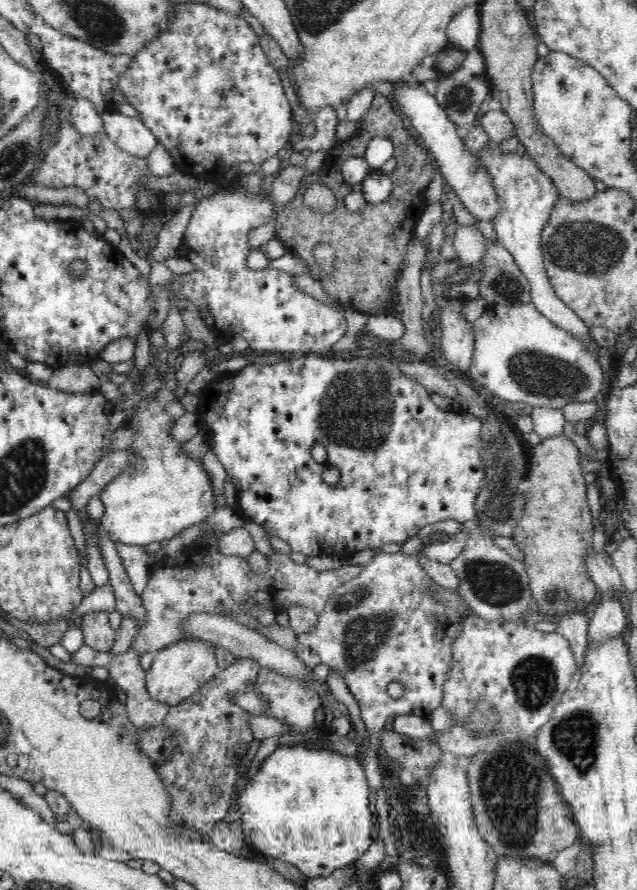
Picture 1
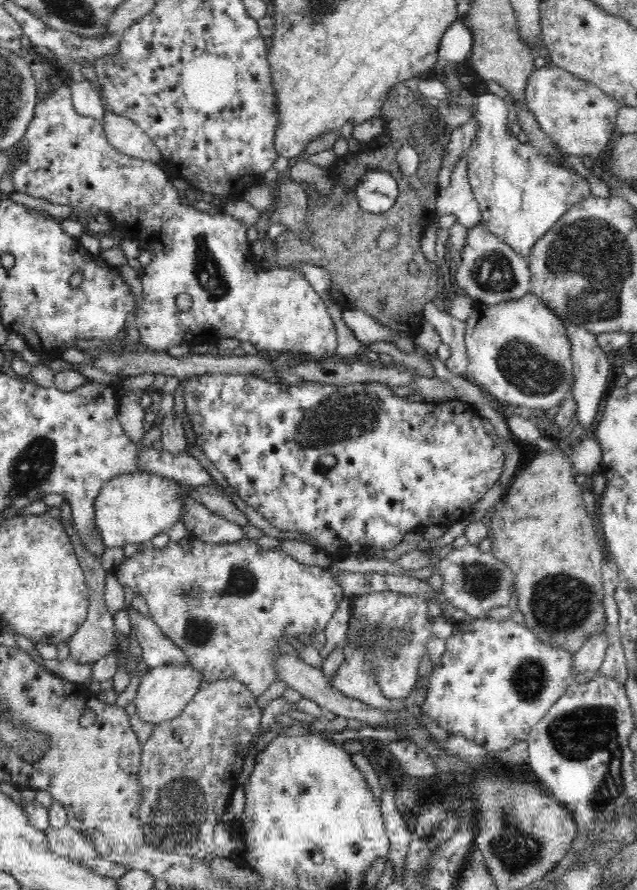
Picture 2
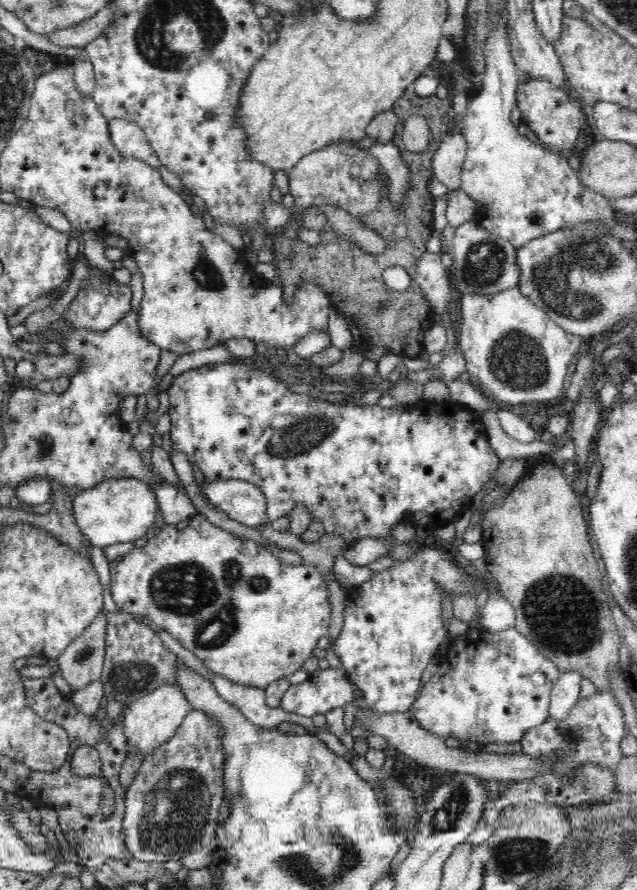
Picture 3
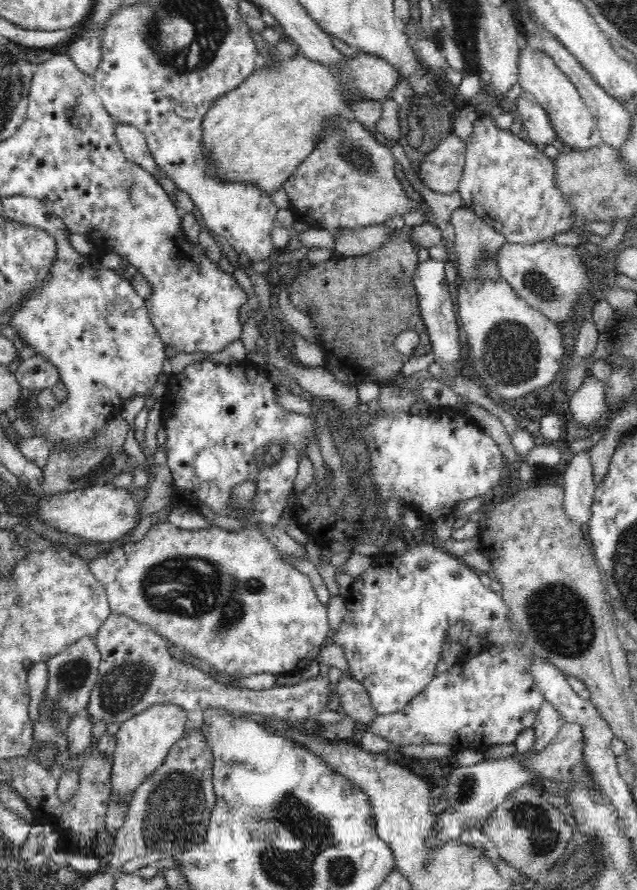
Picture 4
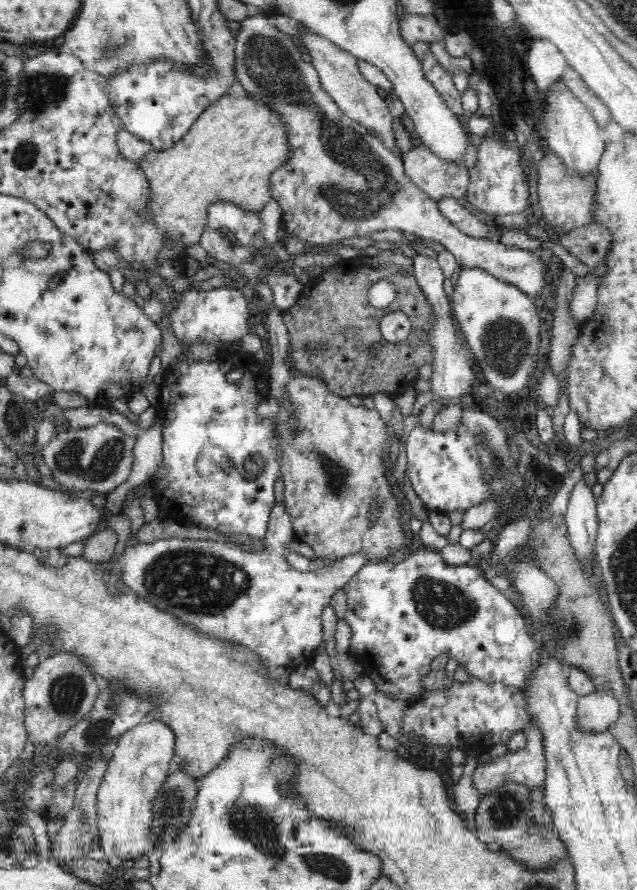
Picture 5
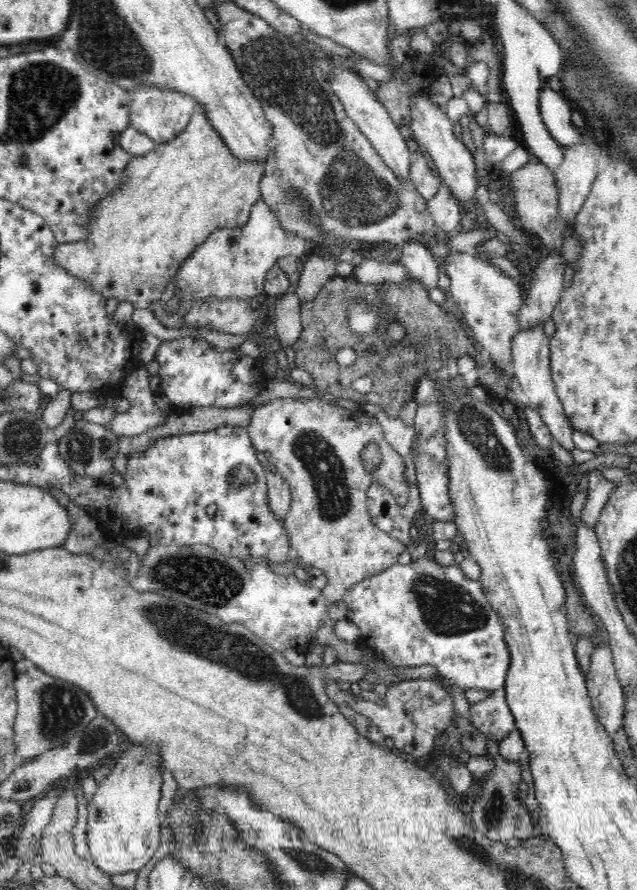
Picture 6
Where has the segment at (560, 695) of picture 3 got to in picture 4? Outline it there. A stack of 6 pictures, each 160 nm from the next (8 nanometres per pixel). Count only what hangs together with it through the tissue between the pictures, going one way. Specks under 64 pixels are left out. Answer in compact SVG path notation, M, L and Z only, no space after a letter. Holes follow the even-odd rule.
M545 699L540 708L540 712L538 712L536 722L532 726L537 735L537 746L534 751L526 754L532 756L532 754L538 754L540 750L544 750L560 733L564 723L565 720L562 713L560 713L560 709L552 701Z

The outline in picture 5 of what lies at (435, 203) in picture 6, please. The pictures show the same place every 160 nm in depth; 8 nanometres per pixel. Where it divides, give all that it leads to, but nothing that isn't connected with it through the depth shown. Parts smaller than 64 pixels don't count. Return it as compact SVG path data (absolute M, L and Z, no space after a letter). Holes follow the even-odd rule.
M448 196L440 198L438 200L438 207L440 207L442 215L452 221L453 226L464 234L472 238L500 242L502 234L498 230L495 230L495 227L488 226L486 222L482 222L478 216L472 214L471 210L462 206L456 198Z

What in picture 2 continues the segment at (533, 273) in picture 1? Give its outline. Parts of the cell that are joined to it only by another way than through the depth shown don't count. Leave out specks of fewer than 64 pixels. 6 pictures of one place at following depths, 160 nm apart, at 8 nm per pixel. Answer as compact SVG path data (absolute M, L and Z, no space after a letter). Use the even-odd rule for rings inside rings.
M492 96L480 97L473 109L473 118L480 123L480 132L468 151L468 178L479 202L482 222L515 251L526 263L531 260L536 242L581 198L592 195L590 184L570 168L549 162L528 142L521 143L507 127L507 103ZM553 312L558 318L558 321L564 325L566 337L572 345L572 360L574 364L574 382L575 386L572 390L572 395L575 396L575 402L578 405L578 412L576 412L576 421L582 425L583 428L589 427L595 420L598 412L598 404L601 401L603 392L608 390L612 385L612 372L610 362L608 362L607 352L602 350L600 344L596 341L596 336L589 332L584 326L575 324L570 321L570 318L563 316L563 313Z

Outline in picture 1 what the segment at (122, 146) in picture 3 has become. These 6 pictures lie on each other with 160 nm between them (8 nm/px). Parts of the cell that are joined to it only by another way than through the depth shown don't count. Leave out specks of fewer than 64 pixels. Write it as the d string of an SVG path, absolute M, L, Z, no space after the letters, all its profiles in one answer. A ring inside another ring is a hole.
M119 112L106 114L103 118L103 128L103 132L118 148L138 158L145 159L157 143L152 129L146 127L138 117L128 117Z

